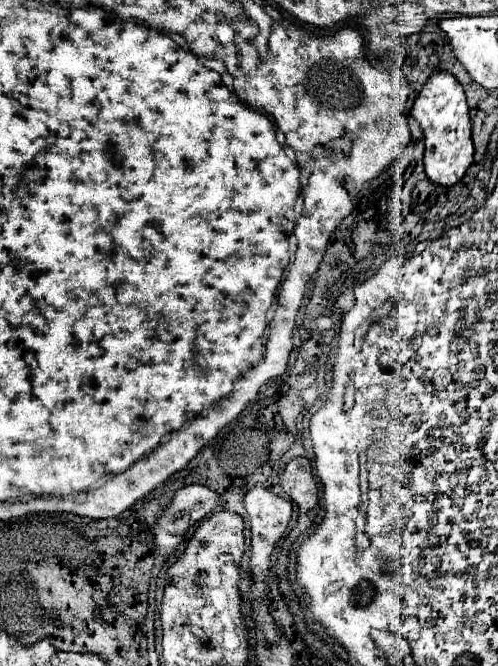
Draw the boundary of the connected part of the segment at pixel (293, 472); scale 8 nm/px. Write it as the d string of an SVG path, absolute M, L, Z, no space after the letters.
M296 457L286 465L282 473L282 489L298 505L300 513L308 513L318 507L318 487L306 457Z

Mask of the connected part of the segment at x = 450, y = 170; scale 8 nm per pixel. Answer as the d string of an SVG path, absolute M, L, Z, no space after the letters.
M436 71L422 85L422 91L414 99L410 115L420 123L424 131L424 143L426 143L424 167L426 167L428 179L444 187L458 183L474 161L472 157L474 145L470 137L472 125L470 125L470 115L468 115L468 105L466 105L462 85L448 71Z

